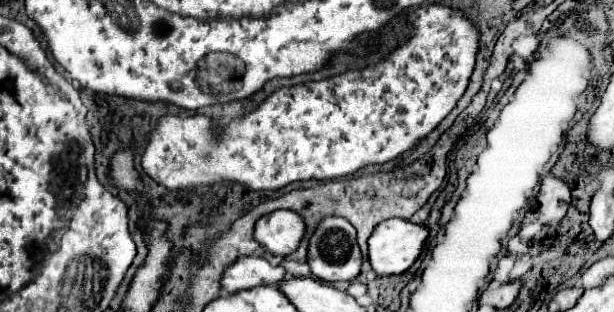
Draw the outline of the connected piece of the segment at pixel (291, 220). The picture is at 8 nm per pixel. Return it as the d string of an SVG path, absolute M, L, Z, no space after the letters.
M276 210L262 216L254 226L254 240L258 240L270 254L292 254L304 236L304 222L292 210Z

